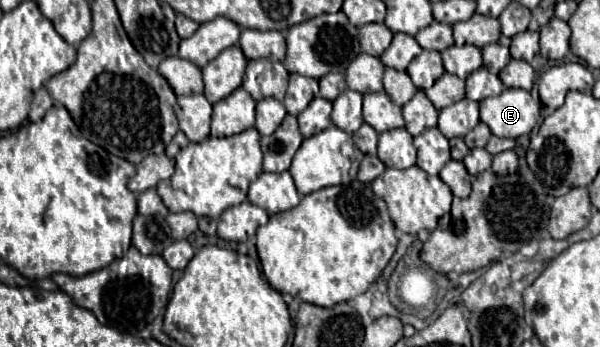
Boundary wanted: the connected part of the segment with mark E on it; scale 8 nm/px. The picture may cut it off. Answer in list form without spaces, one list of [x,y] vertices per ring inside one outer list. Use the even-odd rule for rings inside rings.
[[[505,89],[497,97],[481,101],[481,121],[497,137],[517,139],[537,125],[541,105],[525,89]]]

